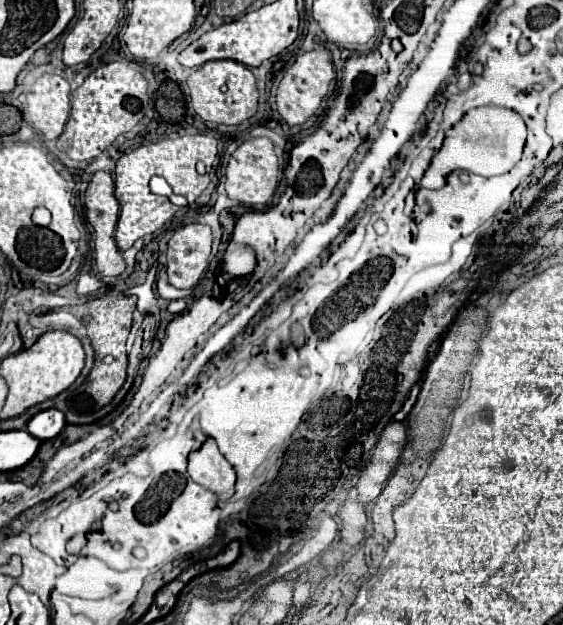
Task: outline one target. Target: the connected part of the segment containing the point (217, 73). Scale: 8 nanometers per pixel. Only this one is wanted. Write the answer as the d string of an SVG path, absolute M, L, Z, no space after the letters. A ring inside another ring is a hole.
M208 61L188 77L190 97L196 113L210 123L238 125L250 119L258 107L256 79L252 71L236 61Z

